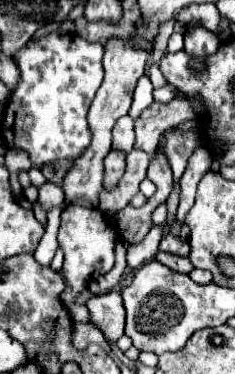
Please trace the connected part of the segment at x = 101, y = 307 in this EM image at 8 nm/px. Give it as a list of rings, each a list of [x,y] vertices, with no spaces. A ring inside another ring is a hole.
[[[118,290],[92,296],[86,306],[92,322],[106,334],[106,338],[116,342],[120,336],[124,336],[124,306]]]

